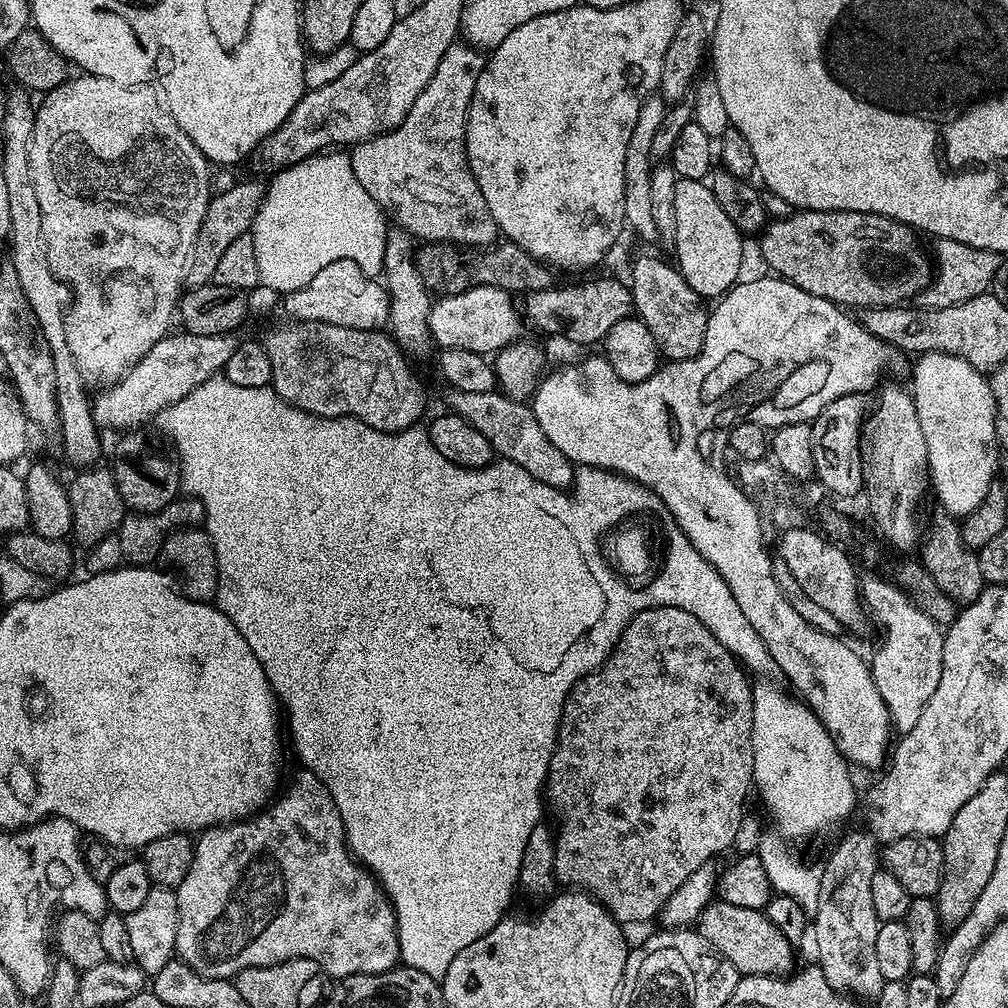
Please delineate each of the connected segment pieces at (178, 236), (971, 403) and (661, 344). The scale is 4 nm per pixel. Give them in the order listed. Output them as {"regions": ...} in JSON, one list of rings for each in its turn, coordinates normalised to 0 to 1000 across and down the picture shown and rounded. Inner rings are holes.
{"regions":[[[[75,73],[64,79],[63,83],[58,84],[53,91],[47,92],[41,99],[44,100],[38,103],[36,107],[34,133],[30,141],[30,173],[34,173],[34,189],[38,191],[38,205],[42,207],[42,232],[46,236],[46,252],[50,252],[50,264],[54,268],[56,275],[71,288],[71,303],[67,305],[67,311],[65,311],[65,335],[69,335],[69,348],[73,351],[73,359],[77,359],[77,367],[81,371],[84,382],[92,383],[91,381],[99,381],[95,383],[110,383],[116,381],[157,338],[168,332],[170,325],[167,324],[170,323],[171,317],[173,321],[173,314],[177,310],[179,296],[185,286],[184,269],[188,264],[188,258],[190,255],[190,248],[194,240],[194,233],[197,232],[197,226],[201,222],[201,216],[205,210],[208,197],[208,189],[206,190],[206,167],[208,168],[208,161],[198,152],[196,145],[192,145],[192,141],[188,141],[188,137],[185,137],[181,125],[177,125],[177,121],[173,121],[173,117],[167,112],[160,92],[156,90],[154,86],[118,83],[117,81],[109,81],[105,77],[97,77],[96,75],[88,75],[86,73]]],[[[918,349],[910,357],[913,358],[905,369],[903,388],[907,403],[911,407],[915,432],[919,435],[923,484],[924,487],[929,487],[929,492],[933,495],[932,503],[936,507],[941,512],[955,514],[970,506],[970,502],[974,502],[974,496],[989,475],[988,459],[994,455],[994,449],[988,438],[986,391],[980,382],[980,373],[954,355],[938,349]]],[[[635,254],[627,262],[627,305],[630,313],[649,331],[656,354],[660,358],[684,357],[696,347],[698,327],[702,324],[703,307],[694,294],[677,276],[674,266],[651,254]],[[664,262],[664,263],[663,263]]]]}

